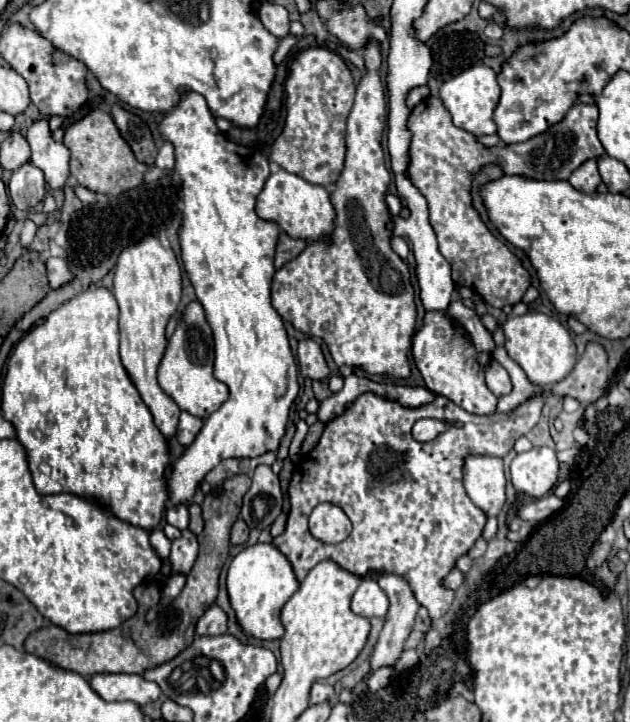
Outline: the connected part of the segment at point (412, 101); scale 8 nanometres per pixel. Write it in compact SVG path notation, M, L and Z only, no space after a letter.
M419 86L412 89L406 99L406 104L409 109L413 109L417 106L425 97L428 97L430 94L430 89L428 86Z

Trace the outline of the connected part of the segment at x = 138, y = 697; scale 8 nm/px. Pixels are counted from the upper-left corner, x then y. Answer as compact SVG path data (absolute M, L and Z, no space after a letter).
M99 673L91 677L91 687L105 701L135 701L147 705L161 697L161 687L147 681L143 675L129 673Z

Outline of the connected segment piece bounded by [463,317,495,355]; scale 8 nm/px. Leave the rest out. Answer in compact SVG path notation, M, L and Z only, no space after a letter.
M465 317L465 319L463 319L463 327L465 327L465 331L469 333L469 337L471 337L471 341L473 341L473 345L475 345L477 351L489 353L489 355L493 353L495 341L493 341L489 329L481 323L479 317Z

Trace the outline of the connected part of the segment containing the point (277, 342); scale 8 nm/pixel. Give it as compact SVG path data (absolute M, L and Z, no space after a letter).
M181 89L179 103L165 113L163 121L159 123L159 133L175 147L175 173L183 183L183 217L181 227L177 229L183 269L213 329L215 377L223 381L231 391L229 399L205 419L205 425L197 433L195 441L185 447L181 457L177 457L165 471L169 501L179 505L187 503L195 495L195 489L199 487L203 477L219 461L229 457L259 457L261 453L279 449L281 437L285 435L289 407L299 393L299 383L297 365L293 361L295 357L287 339L283 319L271 305L271 281L275 275L273 255L281 229L277 223L265 221L255 213L255 197L261 193L265 179L269 177L269 161L265 149L233 143L223 131L217 129L215 117L207 107L205 97L189 89Z

